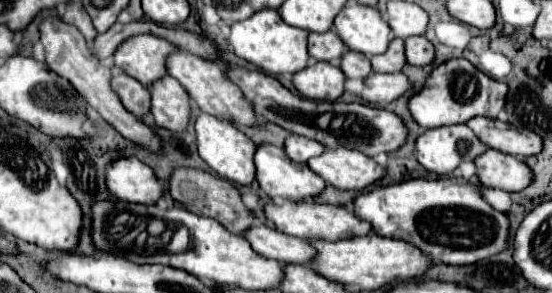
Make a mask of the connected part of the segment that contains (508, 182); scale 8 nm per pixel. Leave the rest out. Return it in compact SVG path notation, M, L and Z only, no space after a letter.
M489 150L479 160L475 160L475 164L477 176L487 188L521 192L533 182L533 172L525 162L499 150Z

